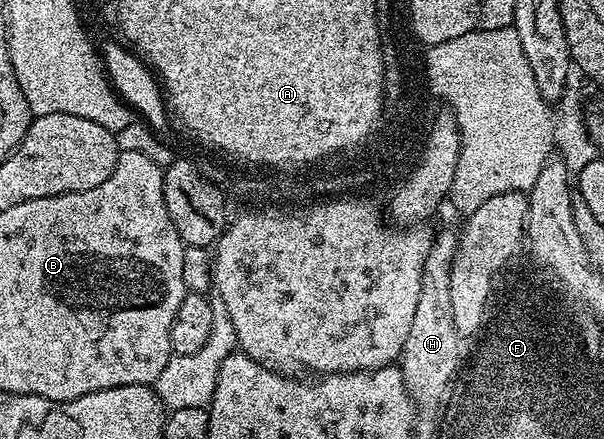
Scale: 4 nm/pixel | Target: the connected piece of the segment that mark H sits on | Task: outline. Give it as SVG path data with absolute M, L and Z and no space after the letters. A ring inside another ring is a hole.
M445 230L434 237L429 256L422 269L421 294L418 297L416 315L412 327L405 338L405 346L399 357L399 367L405 380L406 390L412 402L424 413L433 412L444 401L454 374L461 364L461 341L453 320L452 300L450 299L449 276L452 261L458 250L458 233Z

